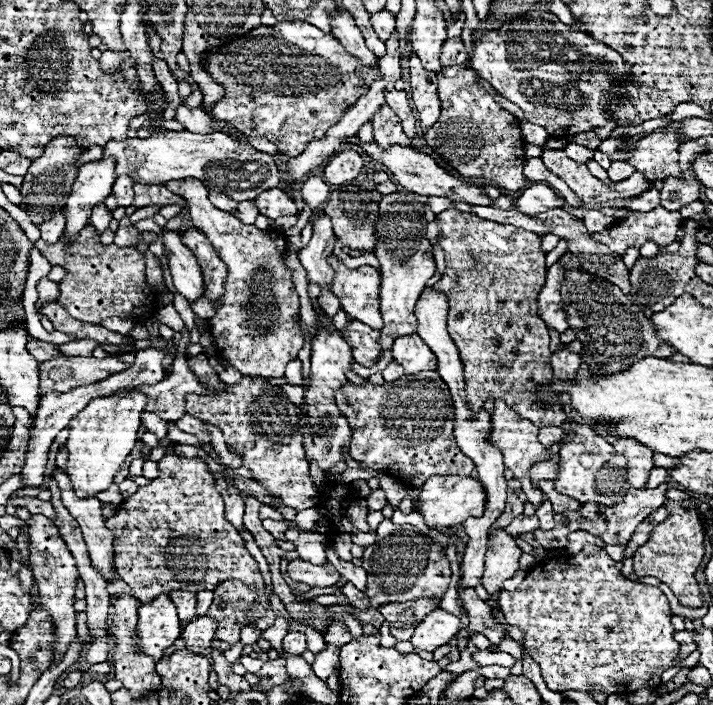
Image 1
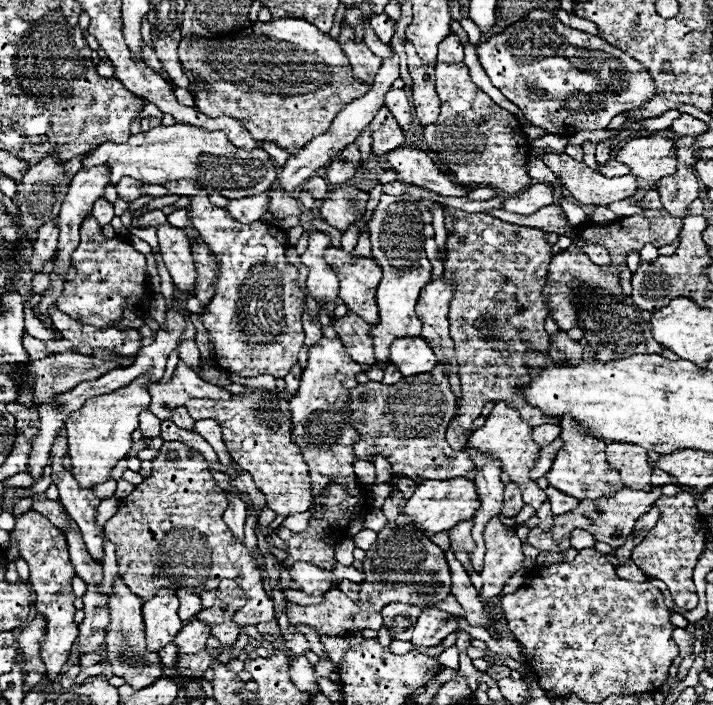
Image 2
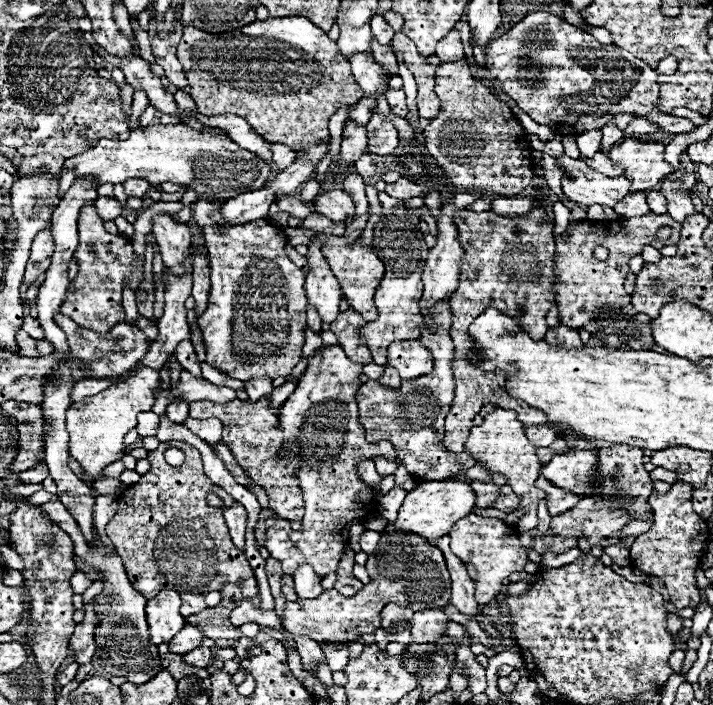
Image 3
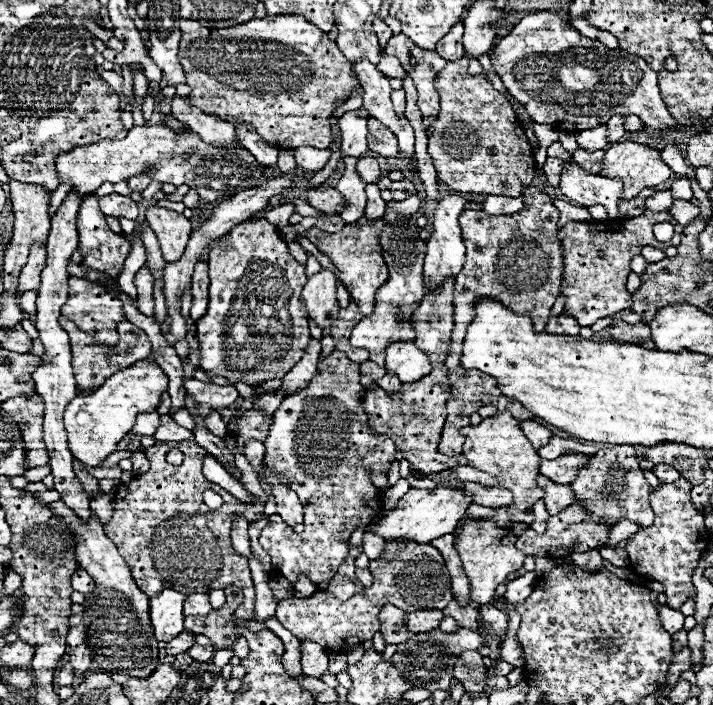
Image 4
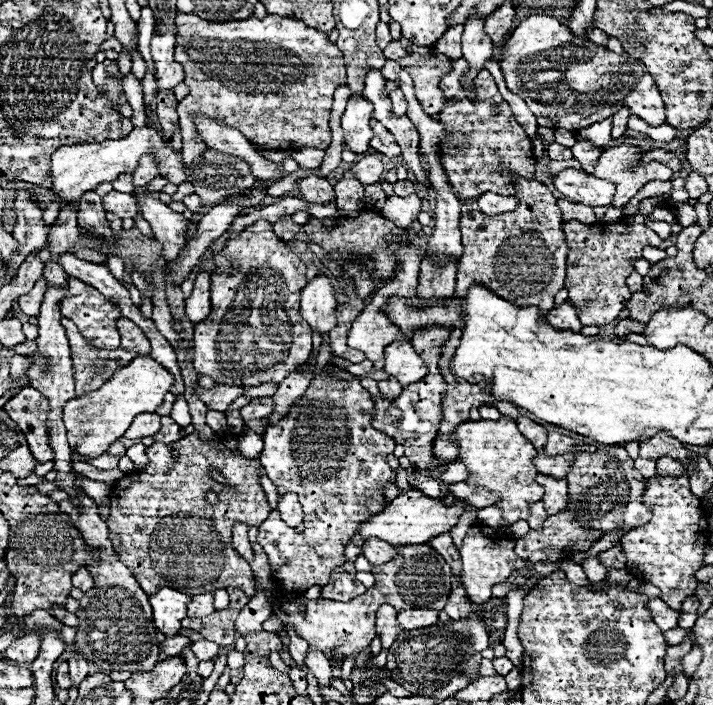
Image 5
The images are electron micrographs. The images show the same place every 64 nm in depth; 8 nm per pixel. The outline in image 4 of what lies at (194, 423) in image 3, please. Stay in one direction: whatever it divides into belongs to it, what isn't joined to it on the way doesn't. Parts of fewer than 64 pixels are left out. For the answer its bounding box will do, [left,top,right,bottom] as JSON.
[172,408,226,438]

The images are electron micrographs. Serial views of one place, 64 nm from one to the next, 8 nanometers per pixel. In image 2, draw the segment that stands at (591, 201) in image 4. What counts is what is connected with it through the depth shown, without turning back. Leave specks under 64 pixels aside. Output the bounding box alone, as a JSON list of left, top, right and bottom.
[543,148,638,206]

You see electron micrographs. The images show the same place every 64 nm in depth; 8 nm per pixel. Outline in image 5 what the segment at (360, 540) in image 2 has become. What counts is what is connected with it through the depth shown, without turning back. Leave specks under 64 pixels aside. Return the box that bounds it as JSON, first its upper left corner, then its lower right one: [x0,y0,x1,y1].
[362,540,396,564]

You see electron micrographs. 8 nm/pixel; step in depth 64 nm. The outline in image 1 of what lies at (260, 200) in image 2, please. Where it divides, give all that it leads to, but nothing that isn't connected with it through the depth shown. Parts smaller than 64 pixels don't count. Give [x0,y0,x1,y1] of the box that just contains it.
[234,200,258,224]

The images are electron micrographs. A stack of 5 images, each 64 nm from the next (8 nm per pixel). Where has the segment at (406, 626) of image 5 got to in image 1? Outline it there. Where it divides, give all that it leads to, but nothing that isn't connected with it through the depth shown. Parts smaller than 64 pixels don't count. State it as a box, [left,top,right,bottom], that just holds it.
[410,608,460,652]

